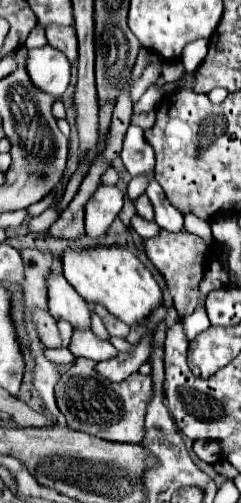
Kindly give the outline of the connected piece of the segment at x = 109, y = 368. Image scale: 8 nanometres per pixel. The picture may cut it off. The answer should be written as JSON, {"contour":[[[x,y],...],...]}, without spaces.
{"contour":[[[147,321],[147,327],[149,327],[149,333],[147,333],[147,337],[143,337],[137,345],[133,345],[133,351],[131,353],[119,353],[119,357],[117,359],[109,359],[109,361],[101,361],[101,363],[97,363],[97,367],[95,367],[95,371],[99,373],[99,375],[103,375],[105,379],[109,379],[109,381],[113,381],[113,383],[121,383],[123,379],[127,379],[131,373],[135,373],[135,371],[139,371],[139,367],[143,365],[143,363],[147,363],[147,359],[149,359],[149,335],[151,335],[151,323]]]}

